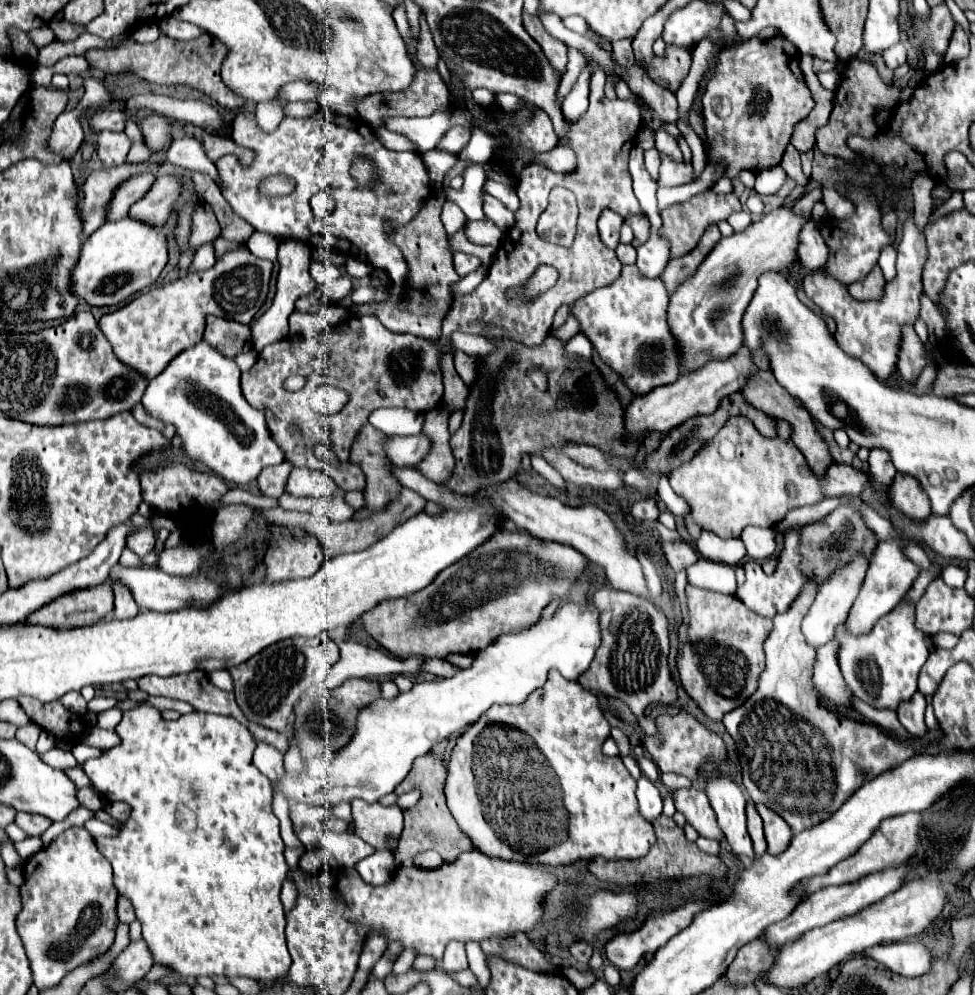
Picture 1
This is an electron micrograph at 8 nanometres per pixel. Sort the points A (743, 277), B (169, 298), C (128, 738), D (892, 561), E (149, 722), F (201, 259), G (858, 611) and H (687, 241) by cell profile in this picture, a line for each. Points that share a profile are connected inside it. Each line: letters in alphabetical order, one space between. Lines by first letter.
A
B
C E
D G
F
H

